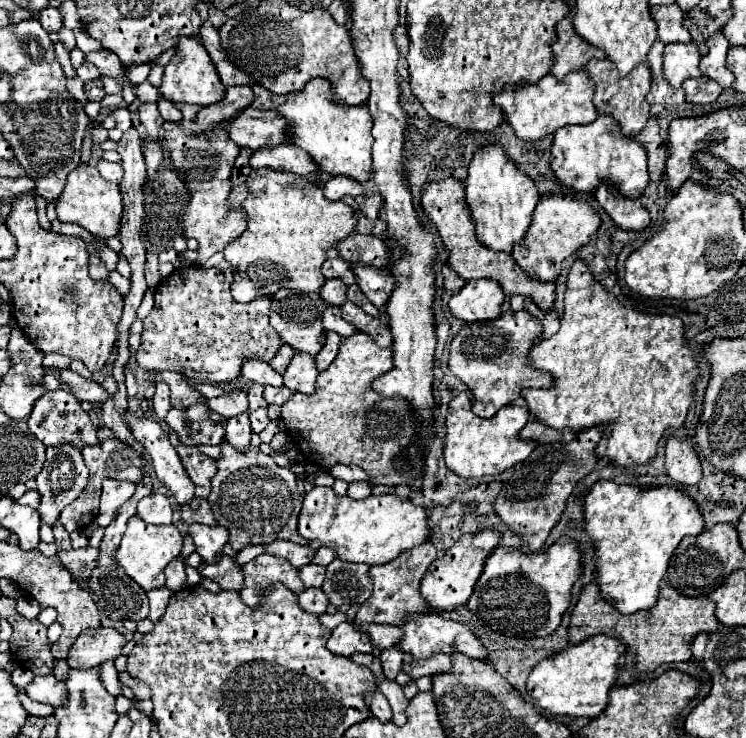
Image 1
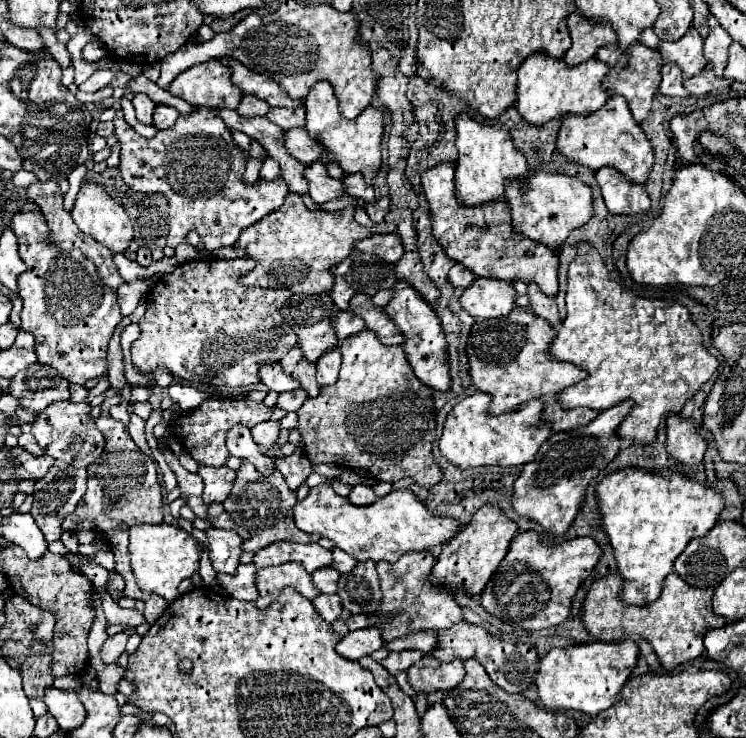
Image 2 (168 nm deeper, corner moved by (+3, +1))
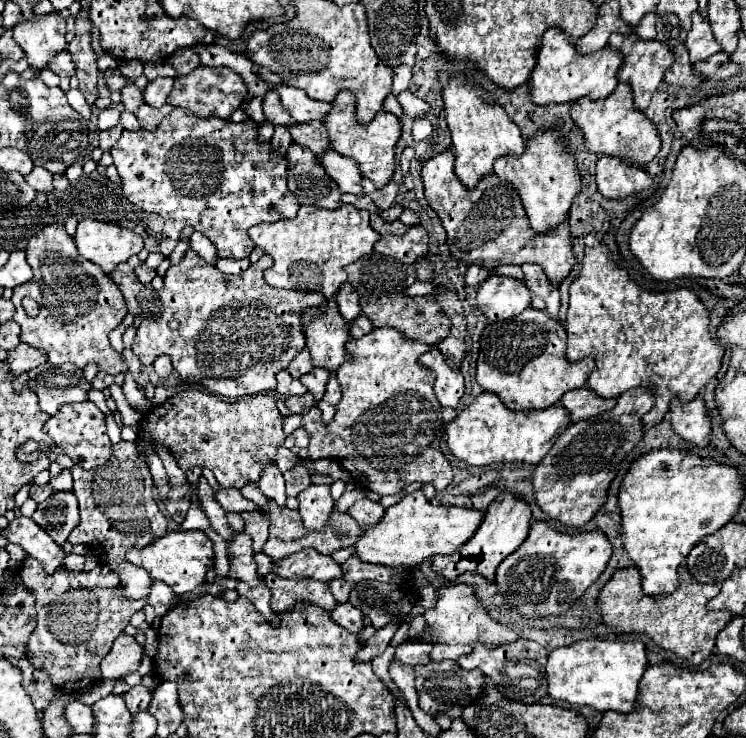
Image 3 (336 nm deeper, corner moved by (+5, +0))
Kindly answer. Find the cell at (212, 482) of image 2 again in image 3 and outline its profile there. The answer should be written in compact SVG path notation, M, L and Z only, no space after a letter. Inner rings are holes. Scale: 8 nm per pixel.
M224 487L218 489L216 491L216 501L226 511L238 511L238 513L242 513L242 511L256 511L258 509L256 503L248 501L246 497L242 497L242 493L236 491L236 489L224 489Z

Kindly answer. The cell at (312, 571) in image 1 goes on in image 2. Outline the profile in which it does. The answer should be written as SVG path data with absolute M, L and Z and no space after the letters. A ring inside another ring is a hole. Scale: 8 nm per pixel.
M324 566L312 574L314 586L324 592L324 594L336 594L336 582L338 582L338 572L332 566Z

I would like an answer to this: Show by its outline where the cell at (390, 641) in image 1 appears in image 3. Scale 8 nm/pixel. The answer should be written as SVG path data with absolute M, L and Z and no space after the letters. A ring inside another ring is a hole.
M434 643L434 649L432 649L432 659L434 661L444 661L444 659L458 659L458 657L462 657L462 655L468 655L468 653L472 653L472 647L468 647L468 645L456 645L456 647L452 647L452 645L444 645L444 643Z

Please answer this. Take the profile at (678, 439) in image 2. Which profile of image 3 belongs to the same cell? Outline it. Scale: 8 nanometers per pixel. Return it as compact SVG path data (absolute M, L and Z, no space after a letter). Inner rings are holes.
M698 395L690 403L682 403L680 399L672 399L670 403L670 423L672 429L686 441L696 447L706 447L710 443L712 421L708 417L704 399Z

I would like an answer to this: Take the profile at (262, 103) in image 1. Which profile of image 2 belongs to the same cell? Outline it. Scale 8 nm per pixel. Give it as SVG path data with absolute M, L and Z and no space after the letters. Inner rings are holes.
M274 106L274 108L270 108L266 118L270 122L278 124L282 130L290 128L290 126L302 126L302 122L304 122L304 106L296 106L296 108Z

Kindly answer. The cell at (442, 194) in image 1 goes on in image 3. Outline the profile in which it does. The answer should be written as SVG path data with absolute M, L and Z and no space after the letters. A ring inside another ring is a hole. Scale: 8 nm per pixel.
M446 149L424 165L422 181L424 195L430 207L438 213L442 227L448 233L450 253L456 259L468 265L484 265L488 269L496 269L502 263L540 263L554 285L560 285L576 265L568 221L562 221L552 231L536 233L530 227L518 191L512 187L512 183L500 179L498 175L486 175L480 185L468 189L460 183L460 179L456 179L454 153Z

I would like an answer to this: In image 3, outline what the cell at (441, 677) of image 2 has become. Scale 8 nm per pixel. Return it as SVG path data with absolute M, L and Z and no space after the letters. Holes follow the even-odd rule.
M442 661L442 663L428 663L416 665L416 691L418 691L418 705L424 713L436 717L438 713L448 711L450 707L468 707L476 699L480 699L484 691L484 673L482 671L466 671L456 661Z

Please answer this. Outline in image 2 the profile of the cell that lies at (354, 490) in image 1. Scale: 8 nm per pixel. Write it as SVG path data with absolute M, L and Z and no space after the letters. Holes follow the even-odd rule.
M358 484L358 486L352 486L352 492L348 496L348 500L356 506L366 506L366 504L372 504L376 500L376 494L370 486L364 486L364 484Z

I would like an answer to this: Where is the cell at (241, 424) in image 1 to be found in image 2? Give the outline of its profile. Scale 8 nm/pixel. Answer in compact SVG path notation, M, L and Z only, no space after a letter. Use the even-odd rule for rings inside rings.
M242 424L234 426L232 430L228 430L228 434L226 434L226 448L228 448L228 452L232 456L248 460L258 470L266 470L266 472L274 470L272 458L260 452L260 448L256 446L256 442L250 436L250 430L246 426L242 426Z

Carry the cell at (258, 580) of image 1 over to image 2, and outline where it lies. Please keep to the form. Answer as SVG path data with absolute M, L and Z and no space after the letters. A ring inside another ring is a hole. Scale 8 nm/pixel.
M286 562L286 564L262 568L262 570L256 572L258 600L254 604L258 608L270 606L270 602L276 600L276 596L280 594L280 590L284 586L296 588L302 596L306 596L310 600L316 598L318 592L320 592L320 590L314 588L310 574L306 570L302 570L302 566L298 566L296 562Z

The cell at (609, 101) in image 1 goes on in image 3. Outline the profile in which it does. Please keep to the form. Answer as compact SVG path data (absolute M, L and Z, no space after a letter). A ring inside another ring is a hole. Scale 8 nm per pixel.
M622 37L624 63L618 69L618 79L628 83L634 93L634 105L644 111L652 99L652 93L664 79L664 71L674 63L670 47L658 39L632 39Z

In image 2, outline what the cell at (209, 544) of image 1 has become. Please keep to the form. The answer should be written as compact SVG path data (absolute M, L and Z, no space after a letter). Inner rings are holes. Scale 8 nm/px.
M206 530L206 546L216 572L234 574L238 568L238 558L242 554L242 538L234 530Z

